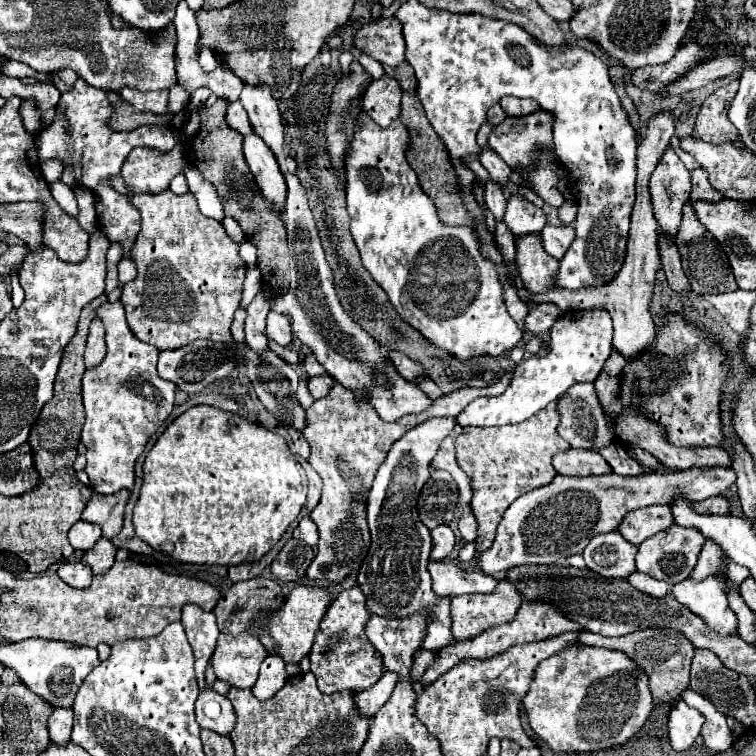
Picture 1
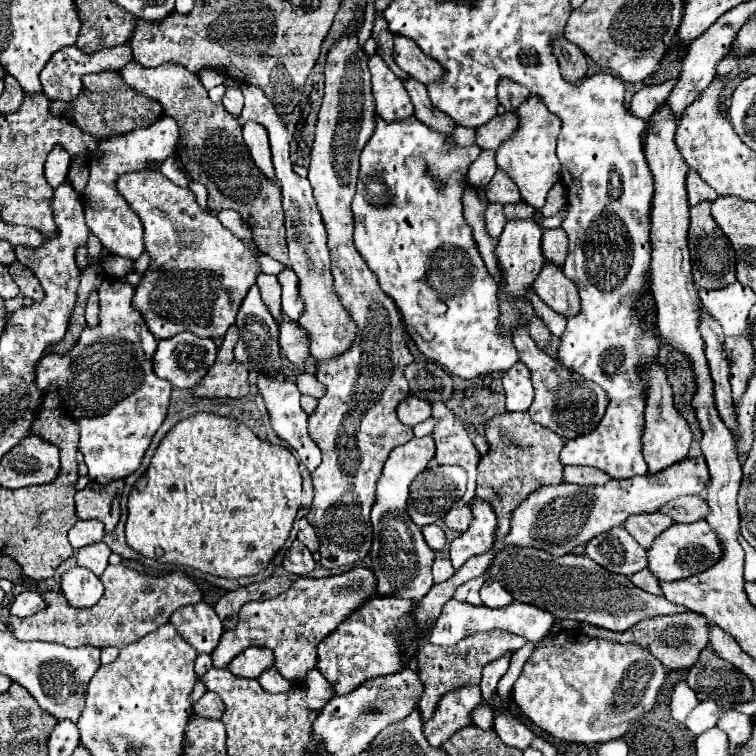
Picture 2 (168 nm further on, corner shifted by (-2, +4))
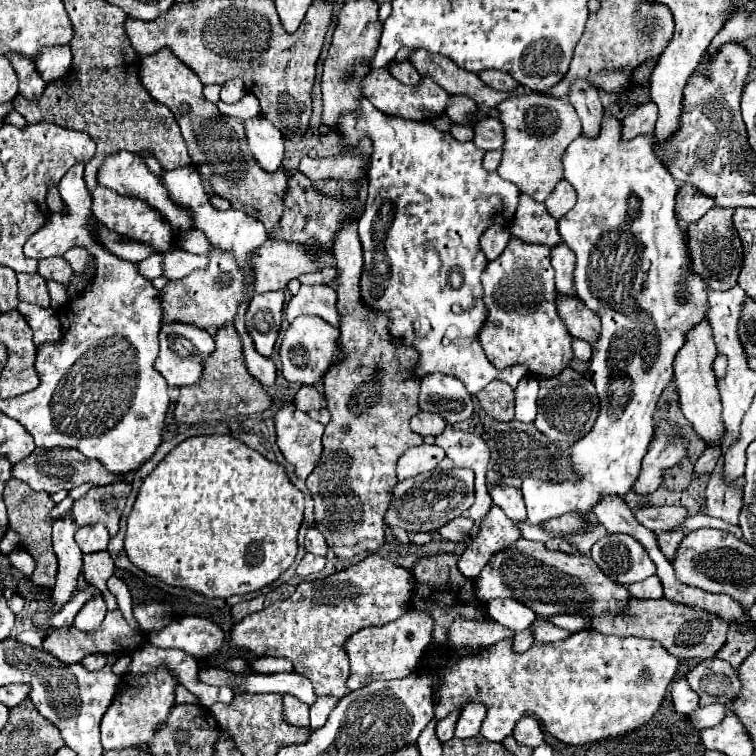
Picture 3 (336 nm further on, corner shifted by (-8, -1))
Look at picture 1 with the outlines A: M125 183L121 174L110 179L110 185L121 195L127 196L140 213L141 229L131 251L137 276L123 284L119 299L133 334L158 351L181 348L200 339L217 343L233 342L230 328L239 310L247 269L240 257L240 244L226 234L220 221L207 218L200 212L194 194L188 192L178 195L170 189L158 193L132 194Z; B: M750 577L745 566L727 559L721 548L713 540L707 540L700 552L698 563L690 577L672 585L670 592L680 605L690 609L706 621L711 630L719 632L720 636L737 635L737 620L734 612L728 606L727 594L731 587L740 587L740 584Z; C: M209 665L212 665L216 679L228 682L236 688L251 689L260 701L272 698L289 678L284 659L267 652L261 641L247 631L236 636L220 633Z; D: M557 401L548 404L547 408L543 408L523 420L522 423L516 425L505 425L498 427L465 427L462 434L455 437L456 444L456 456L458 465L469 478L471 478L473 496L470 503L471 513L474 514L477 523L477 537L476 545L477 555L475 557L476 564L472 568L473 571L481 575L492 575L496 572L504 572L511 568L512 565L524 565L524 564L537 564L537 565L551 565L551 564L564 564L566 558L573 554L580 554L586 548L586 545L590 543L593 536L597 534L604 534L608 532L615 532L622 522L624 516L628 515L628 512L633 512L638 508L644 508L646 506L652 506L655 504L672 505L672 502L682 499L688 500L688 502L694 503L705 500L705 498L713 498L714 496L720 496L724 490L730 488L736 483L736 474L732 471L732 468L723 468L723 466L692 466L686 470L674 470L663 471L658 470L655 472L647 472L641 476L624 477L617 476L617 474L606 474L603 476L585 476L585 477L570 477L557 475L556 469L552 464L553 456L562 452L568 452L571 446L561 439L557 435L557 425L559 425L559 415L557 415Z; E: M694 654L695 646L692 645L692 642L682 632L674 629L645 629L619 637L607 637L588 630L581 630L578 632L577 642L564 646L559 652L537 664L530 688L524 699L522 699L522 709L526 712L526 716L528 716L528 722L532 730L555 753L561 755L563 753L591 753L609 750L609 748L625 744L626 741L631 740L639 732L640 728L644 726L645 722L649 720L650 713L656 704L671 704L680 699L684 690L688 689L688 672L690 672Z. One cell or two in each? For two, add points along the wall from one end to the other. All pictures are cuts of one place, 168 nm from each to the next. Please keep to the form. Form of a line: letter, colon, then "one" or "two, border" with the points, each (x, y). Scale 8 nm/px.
A: one
B: two, border (727, 559), (725, 562), (726, 568), (718, 574), (709, 575), (701, 580), (688, 577)
C: two, border (269, 653), (259, 666), (257, 679), (251, 689)
D: two, border (557, 475), (548, 484), (522, 493), (501, 515), (491, 544), (477, 552)
E: two, border (577, 641), (587, 645), (620, 649), (626, 653), (647, 674), (652, 701), (655, 704)

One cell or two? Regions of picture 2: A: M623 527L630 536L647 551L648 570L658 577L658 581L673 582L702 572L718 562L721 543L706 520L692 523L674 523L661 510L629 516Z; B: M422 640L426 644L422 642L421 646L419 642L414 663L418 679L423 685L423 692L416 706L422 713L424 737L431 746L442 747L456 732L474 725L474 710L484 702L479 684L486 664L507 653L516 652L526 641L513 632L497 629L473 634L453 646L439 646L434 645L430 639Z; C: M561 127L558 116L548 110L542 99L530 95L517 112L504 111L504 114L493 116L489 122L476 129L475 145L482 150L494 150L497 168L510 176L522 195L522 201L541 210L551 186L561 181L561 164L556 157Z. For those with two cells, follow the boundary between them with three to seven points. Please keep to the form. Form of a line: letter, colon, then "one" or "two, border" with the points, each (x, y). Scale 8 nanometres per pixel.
A: two, border (675, 523), (672, 523), (659, 534), (647, 550)
B: two, border (478, 685), (467, 684), (448, 691), (437, 702), (430, 717), (424, 721)
C: two, border (516, 112), (519, 120), (517, 129), (494, 150)

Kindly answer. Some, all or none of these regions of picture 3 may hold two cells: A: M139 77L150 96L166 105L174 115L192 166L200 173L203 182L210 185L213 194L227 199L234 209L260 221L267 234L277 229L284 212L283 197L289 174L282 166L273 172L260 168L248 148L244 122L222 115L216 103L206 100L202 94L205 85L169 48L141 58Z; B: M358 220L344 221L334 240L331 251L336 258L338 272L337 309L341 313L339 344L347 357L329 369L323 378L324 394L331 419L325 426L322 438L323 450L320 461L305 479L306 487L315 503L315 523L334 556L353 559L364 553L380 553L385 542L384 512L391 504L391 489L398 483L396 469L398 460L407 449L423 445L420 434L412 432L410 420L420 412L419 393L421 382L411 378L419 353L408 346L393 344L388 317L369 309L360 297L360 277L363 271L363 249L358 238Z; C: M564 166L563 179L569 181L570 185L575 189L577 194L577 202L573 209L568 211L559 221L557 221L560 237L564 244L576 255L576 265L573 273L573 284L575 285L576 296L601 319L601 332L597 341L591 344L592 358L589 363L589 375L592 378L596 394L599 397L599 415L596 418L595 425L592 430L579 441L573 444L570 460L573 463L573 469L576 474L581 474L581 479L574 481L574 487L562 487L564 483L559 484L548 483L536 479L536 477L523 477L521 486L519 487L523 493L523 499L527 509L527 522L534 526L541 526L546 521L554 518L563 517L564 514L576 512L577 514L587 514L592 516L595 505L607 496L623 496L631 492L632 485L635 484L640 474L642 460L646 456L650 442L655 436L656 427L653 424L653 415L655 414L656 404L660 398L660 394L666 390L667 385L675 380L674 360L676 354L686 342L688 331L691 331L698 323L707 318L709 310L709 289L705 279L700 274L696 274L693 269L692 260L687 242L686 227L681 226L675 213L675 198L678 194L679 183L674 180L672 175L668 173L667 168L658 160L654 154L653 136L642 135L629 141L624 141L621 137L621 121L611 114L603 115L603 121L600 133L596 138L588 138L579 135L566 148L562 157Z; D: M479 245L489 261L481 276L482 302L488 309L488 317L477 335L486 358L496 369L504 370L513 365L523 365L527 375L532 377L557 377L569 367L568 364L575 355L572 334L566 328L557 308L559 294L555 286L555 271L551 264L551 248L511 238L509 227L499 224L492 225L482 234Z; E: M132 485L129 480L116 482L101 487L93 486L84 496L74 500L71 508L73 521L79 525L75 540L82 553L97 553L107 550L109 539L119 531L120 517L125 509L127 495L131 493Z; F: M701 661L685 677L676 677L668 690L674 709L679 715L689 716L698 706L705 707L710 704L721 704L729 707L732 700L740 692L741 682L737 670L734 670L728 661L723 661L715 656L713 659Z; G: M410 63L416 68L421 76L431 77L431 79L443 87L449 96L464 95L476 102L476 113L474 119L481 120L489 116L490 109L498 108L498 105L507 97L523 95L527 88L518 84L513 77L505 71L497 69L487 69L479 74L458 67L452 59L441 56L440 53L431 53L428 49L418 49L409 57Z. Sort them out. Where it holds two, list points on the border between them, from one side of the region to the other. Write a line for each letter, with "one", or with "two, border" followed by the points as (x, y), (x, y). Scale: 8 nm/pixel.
A: one
B: one
C: one
D: two, border (511, 238), (501, 253), (489, 262)
E: two, border (79, 527), (99, 522), (111, 536)
F: two, border (685, 677), (687, 684), (697, 694), (699, 705)
G: two, border (478, 74), (486, 84), (499, 91), (511, 91), (518, 84)

